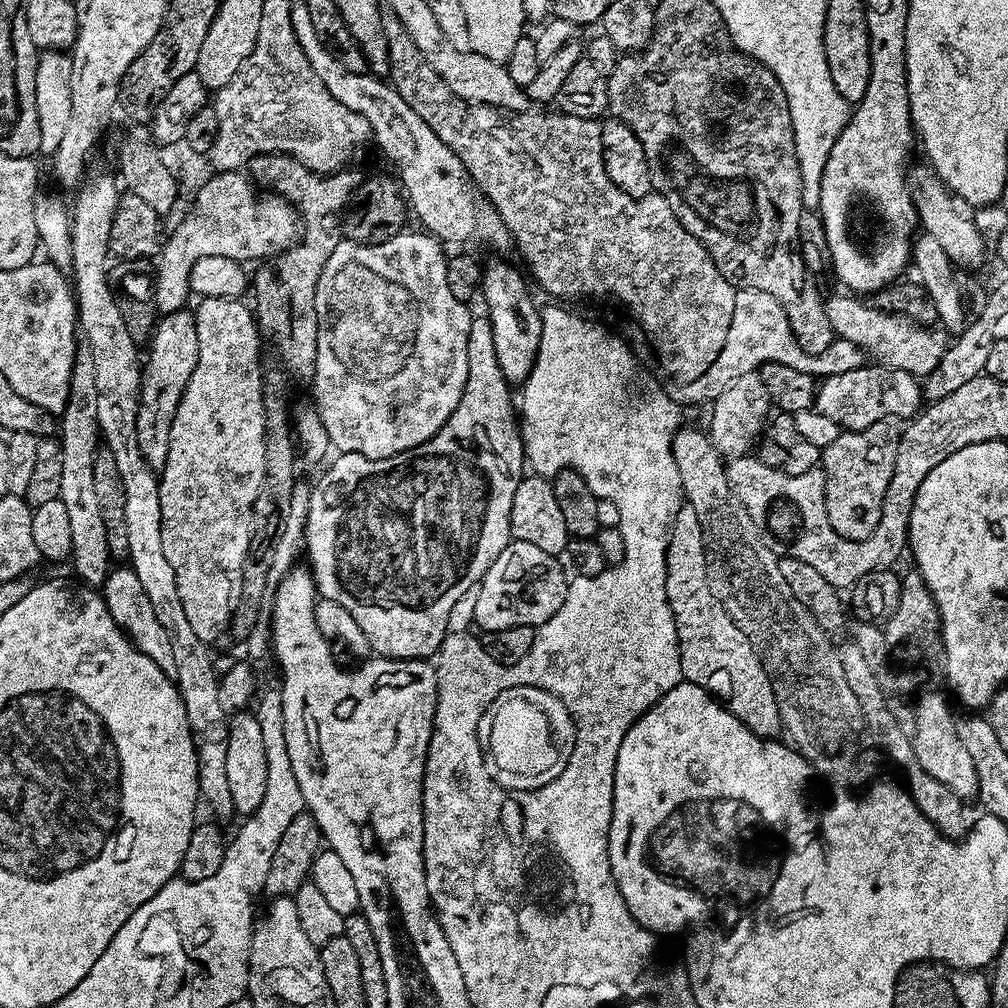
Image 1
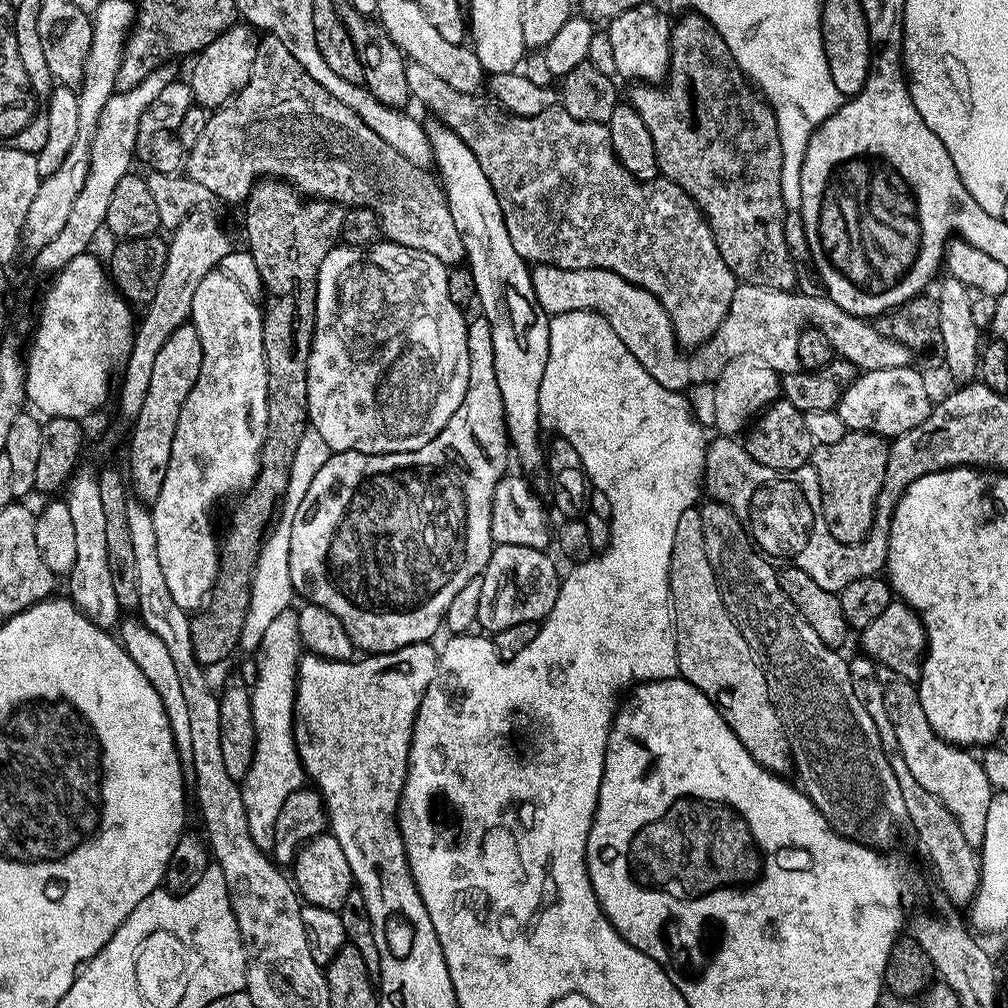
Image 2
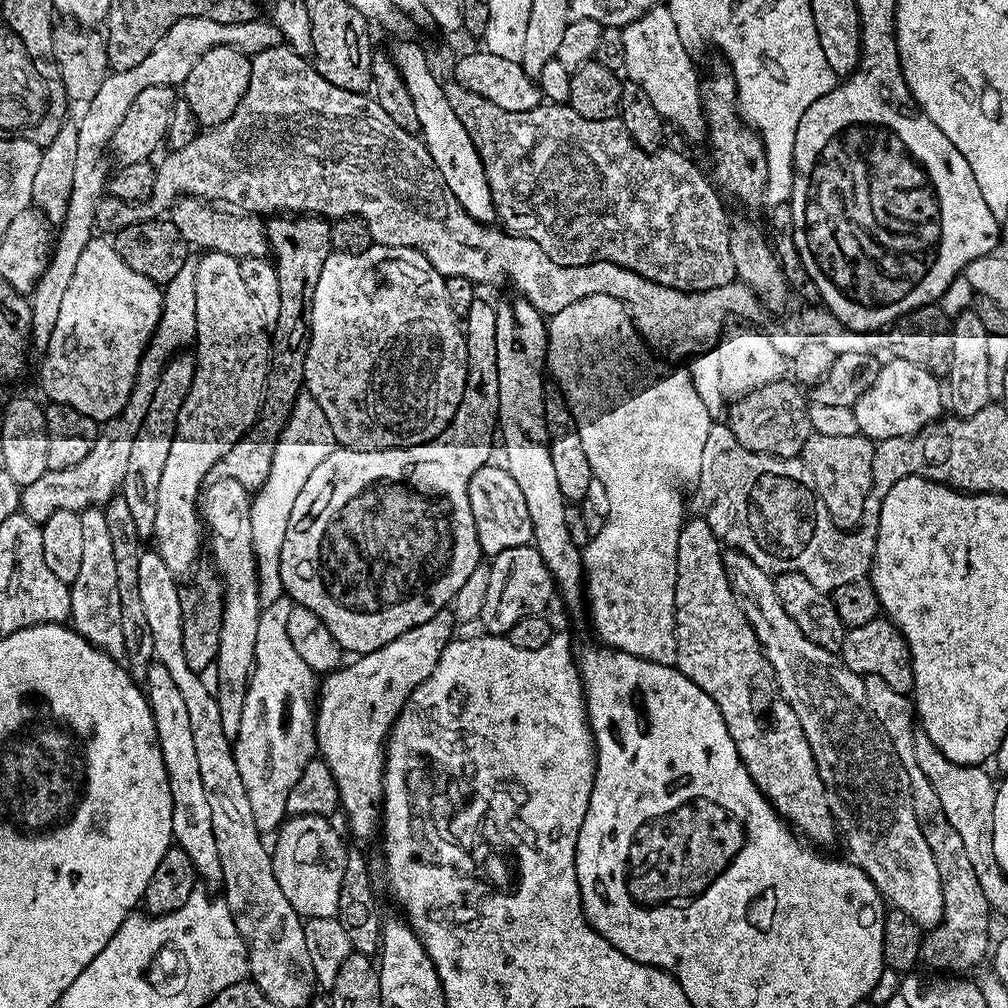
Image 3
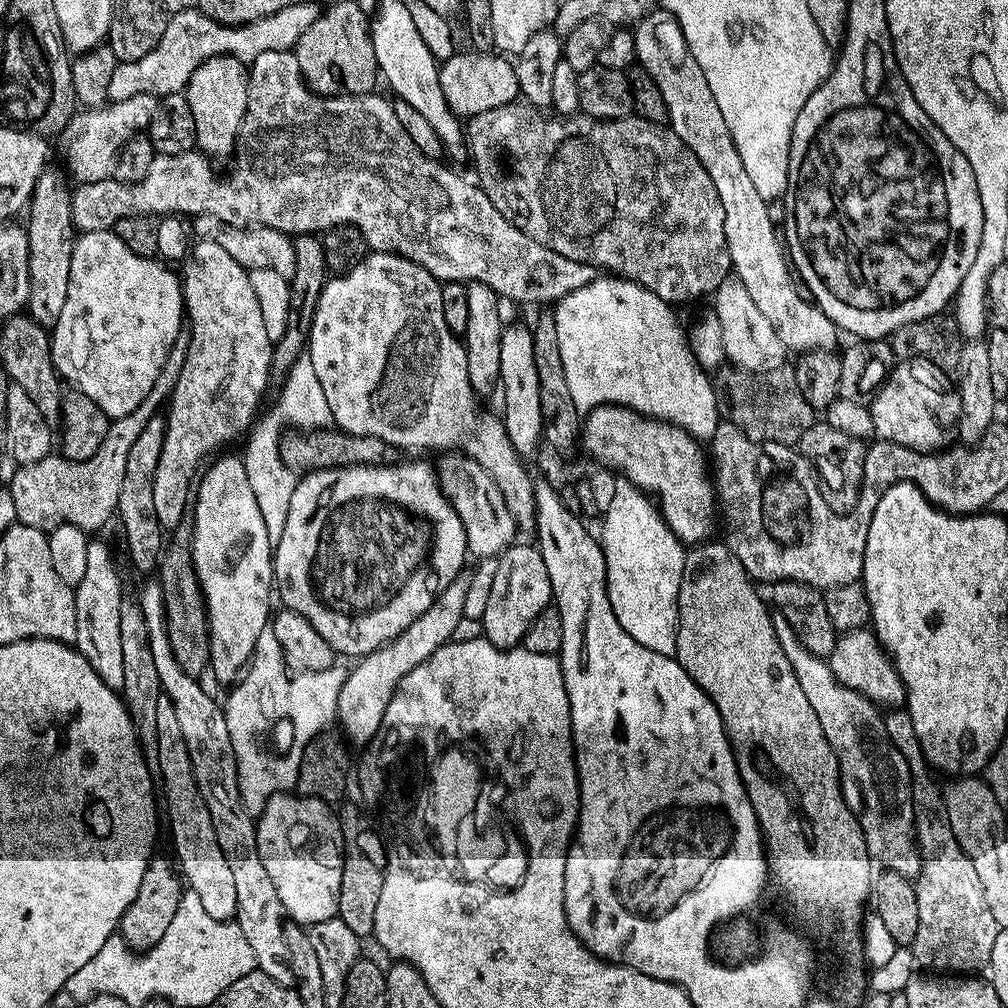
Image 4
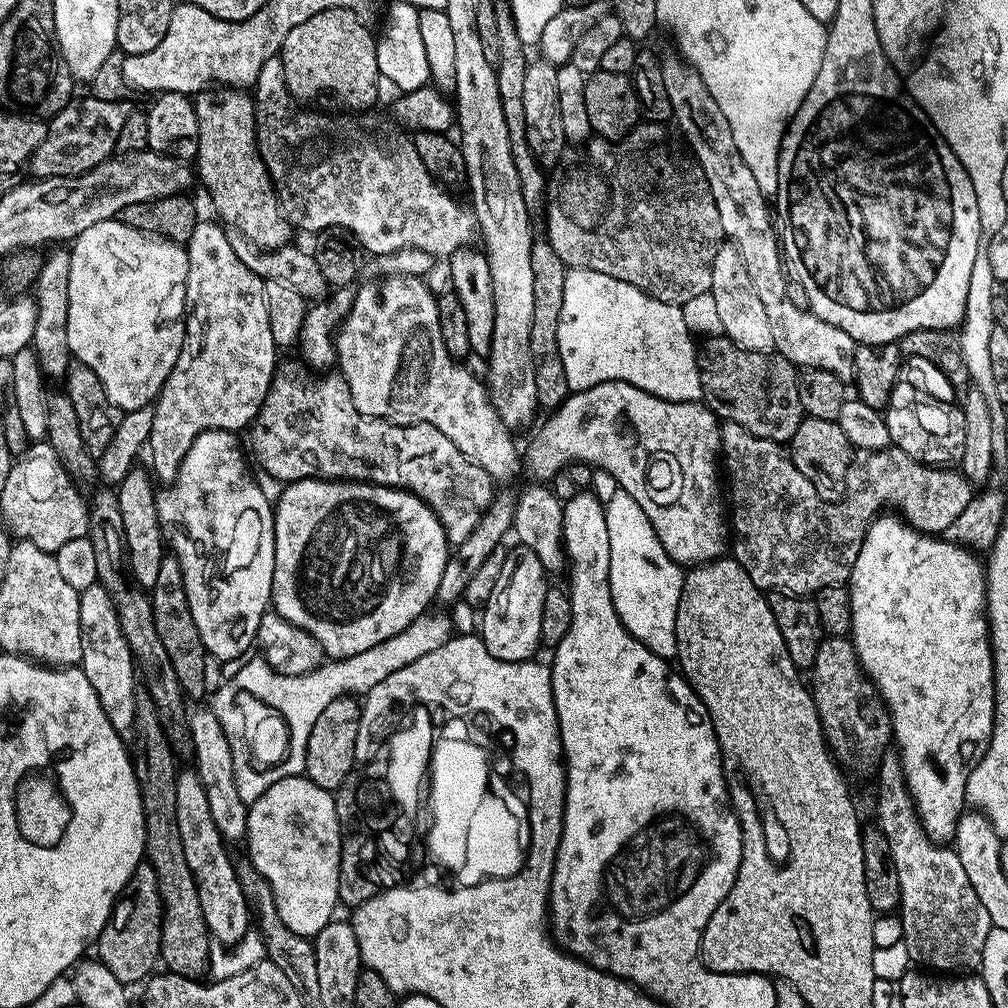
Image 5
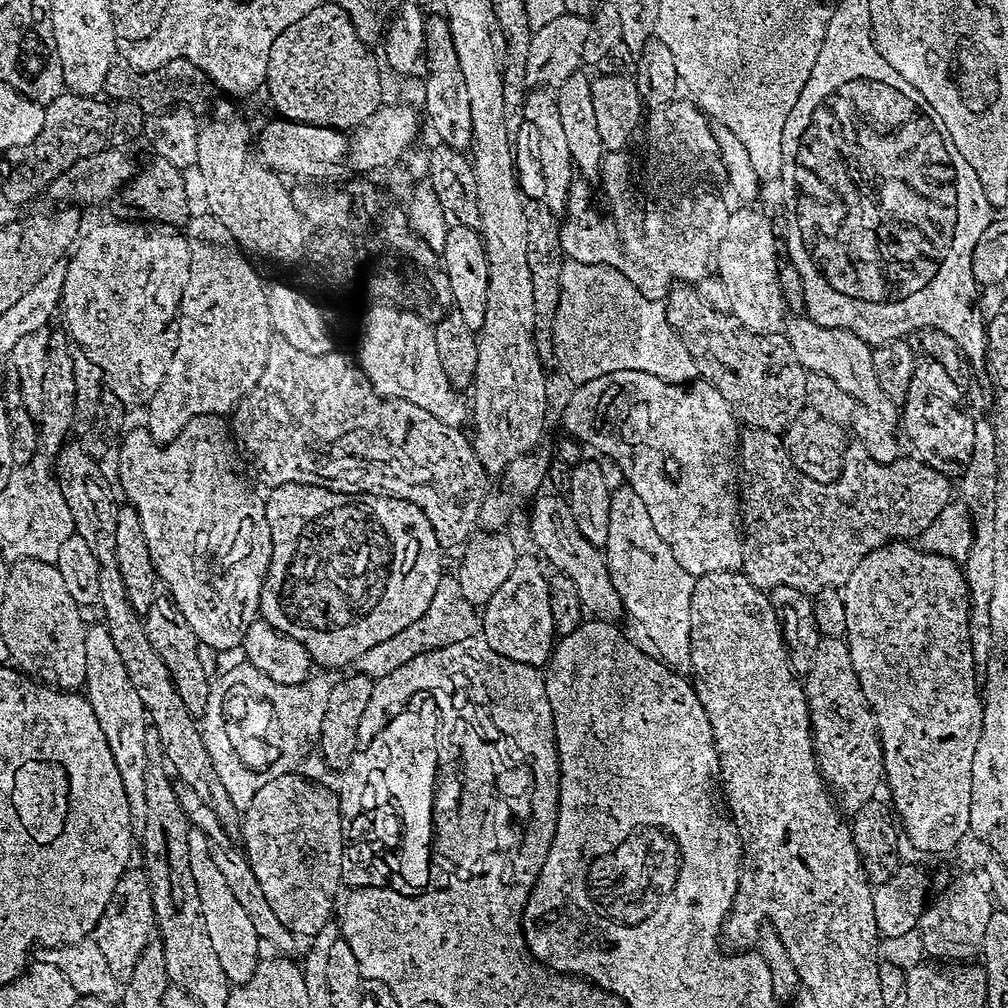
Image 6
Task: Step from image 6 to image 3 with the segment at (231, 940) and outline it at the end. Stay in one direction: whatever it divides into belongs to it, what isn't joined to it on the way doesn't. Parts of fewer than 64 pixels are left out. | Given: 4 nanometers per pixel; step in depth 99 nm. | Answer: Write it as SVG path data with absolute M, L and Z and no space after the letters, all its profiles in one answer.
M153 662L142 681L142 691L148 698L148 705L156 727L156 745L160 748L166 778L170 786L172 803L172 839L188 855L196 875L209 884L209 889L219 889L223 882L222 867L218 860L217 845L214 843L213 827L210 824L209 805L205 799L201 771L198 770L197 751L194 750L193 735L190 732L189 712L185 701L165 666Z

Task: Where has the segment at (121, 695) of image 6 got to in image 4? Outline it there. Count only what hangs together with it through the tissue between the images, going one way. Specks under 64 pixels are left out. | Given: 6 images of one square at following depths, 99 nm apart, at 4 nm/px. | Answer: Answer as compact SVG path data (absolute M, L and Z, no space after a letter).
M89 539L86 556L86 578L75 585L76 593L76 651L82 653L86 662L106 682L106 686L123 689L122 682L122 602L126 592L116 577L116 566L102 541Z

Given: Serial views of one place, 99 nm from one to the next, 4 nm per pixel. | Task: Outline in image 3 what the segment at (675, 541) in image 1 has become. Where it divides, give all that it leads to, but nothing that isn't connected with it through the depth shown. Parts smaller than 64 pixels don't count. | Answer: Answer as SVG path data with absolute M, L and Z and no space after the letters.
M703 518L685 519L680 525L678 554L676 555L676 662L675 667L694 686L698 686L718 706L720 717L726 722L726 730L732 739L735 755L758 786L761 794L805 841L813 845L837 843L836 820L828 805L828 790L818 774L810 742L800 725L798 714L782 698L778 698L776 678L772 666L760 650L756 631L744 617L744 611L736 602L736 595L728 586L728 574L724 570L721 541L710 530Z

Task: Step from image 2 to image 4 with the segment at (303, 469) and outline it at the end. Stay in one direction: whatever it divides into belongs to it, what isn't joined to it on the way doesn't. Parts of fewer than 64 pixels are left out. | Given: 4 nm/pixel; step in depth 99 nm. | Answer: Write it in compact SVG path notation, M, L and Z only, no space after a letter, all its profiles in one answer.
M306 352L295 360L294 365L289 371L285 373L285 382L282 386L280 396L273 406L272 410L268 411L266 415L263 414L251 425L247 433L246 448L242 451L242 459L246 466L246 476L249 479L250 490L254 493L254 498L258 501L258 508L262 513L262 520L266 524L268 537L273 542L280 540L282 530L285 529L286 517L289 514L290 498L293 497L294 490L298 483L298 476L295 469L291 465L285 464L283 455L281 454L282 435L280 432L284 426L296 426L298 430L309 432L324 430L333 425L333 418L330 414L330 406L326 403L326 394L323 393L322 384L318 380L318 376L314 371L312 360L310 360Z

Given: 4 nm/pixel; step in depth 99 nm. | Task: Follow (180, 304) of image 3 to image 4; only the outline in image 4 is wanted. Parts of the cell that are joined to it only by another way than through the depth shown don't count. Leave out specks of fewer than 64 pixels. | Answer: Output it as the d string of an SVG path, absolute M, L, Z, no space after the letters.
M184 342L172 347L164 369L160 371L160 383L150 390L150 394L146 394L146 398L142 398L142 406L138 406L138 410L109 423L108 433L98 454L89 460L68 460L62 454L53 454L42 458L42 462L21 465L15 469L8 491L21 521L35 522L45 530L53 525L69 524L92 534L95 528L102 527L111 516L113 519L117 515L118 494L122 490L122 474L126 474L126 457L130 455L130 446L134 446L138 434L146 430L146 422L150 422L150 418L158 415L169 403L169 390L178 382L178 374L182 374L182 362L186 362L187 349L188 345Z

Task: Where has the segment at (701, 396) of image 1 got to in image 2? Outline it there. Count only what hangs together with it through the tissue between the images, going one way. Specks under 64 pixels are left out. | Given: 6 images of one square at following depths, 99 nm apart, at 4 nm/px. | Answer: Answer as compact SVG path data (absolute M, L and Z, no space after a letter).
M549 264L531 269L536 301L549 317L567 312L597 312L610 322L610 330L626 342L626 350L642 362L642 370L666 390L684 392L691 384L715 381L721 370L738 356L756 356L778 373L801 371L796 353L797 333L792 332L792 312L788 309L789 293L783 288L763 288L744 282L734 290L734 298L720 329L708 343L691 355L676 343L670 318L662 302L637 284L601 268L566 270Z

